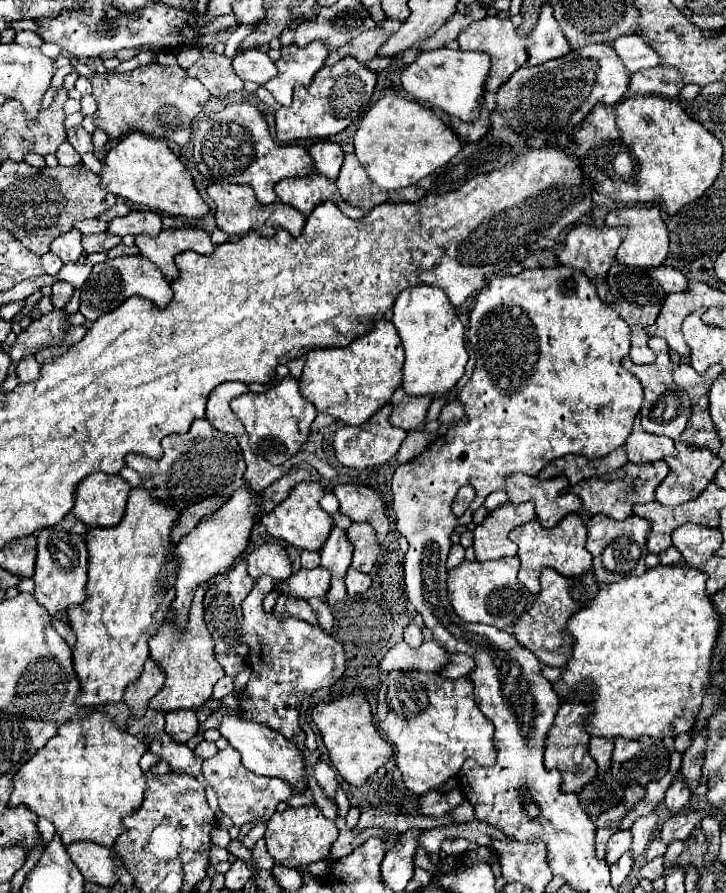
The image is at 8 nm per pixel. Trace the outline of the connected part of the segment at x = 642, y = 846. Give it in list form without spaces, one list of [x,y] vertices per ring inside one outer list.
[[[651,812],[647,816],[641,816],[639,820],[633,822],[633,826],[631,826],[631,834],[633,834],[631,852],[633,852],[633,858],[639,858],[647,850],[651,838],[655,834],[655,828],[657,828],[657,814],[655,812]]]

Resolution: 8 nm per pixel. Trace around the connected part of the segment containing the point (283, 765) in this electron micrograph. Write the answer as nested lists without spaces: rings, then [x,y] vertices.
[[[223,716],[219,730],[221,730],[221,736],[227,738],[227,742],[235,750],[239,750],[241,762],[243,762],[243,766],[247,770],[251,770],[253,774],[259,774],[259,776],[283,778],[291,786],[291,790],[297,792],[297,794],[307,790],[307,782],[305,782],[305,756],[293,742],[283,738],[279,732],[275,732],[271,728],[265,728],[261,724],[255,724],[255,722],[241,720],[239,716]]]

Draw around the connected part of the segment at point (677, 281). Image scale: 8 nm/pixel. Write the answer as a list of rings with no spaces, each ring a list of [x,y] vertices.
[[[659,266],[659,268],[651,268],[649,274],[661,282],[661,286],[669,292],[683,292],[687,288],[687,278],[675,270],[675,268],[667,268],[667,266]]]

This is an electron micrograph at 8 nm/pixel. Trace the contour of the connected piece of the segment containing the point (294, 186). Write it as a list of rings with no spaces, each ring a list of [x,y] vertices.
[[[311,174],[305,178],[287,178],[275,184],[275,192],[279,196],[281,202],[295,206],[303,216],[309,216],[317,204],[325,202],[325,200],[333,200],[341,212],[347,218],[359,220],[365,216],[365,212],[361,208],[355,208],[351,204],[347,204],[339,192],[333,180],[321,176],[321,174]]]

